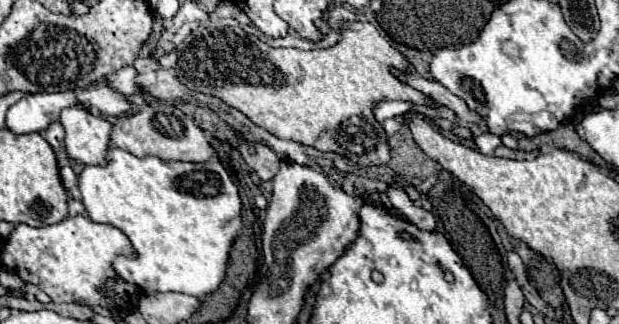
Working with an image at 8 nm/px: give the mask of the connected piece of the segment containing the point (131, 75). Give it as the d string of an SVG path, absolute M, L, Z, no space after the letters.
M122 67L114 75L110 75L110 83L114 85L114 89L118 89L120 93L124 93L128 99L134 101L138 95L136 75L138 75L138 71L134 67Z

